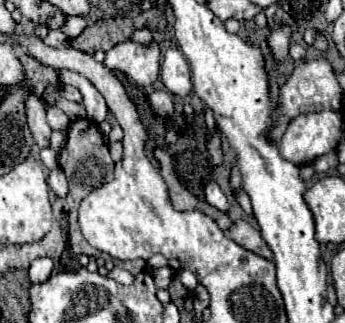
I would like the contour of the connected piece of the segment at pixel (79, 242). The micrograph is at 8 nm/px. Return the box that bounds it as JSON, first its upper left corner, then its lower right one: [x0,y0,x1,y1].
[59,119,113,257]

